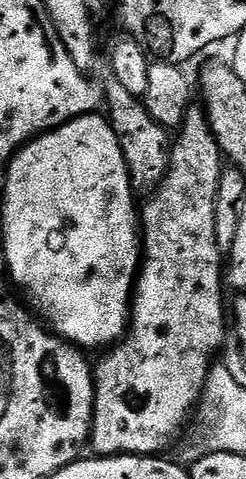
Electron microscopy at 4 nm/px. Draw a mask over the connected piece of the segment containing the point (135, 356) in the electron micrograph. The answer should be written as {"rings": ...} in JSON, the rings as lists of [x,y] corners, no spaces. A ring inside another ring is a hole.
{"rings":[[[200,107],[189,108],[188,114],[184,117],[184,124],[180,126],[174,140],[171,142],[168,155],[168,171],[164,176],[164,180],[155,187],[154,192],[151,194],[153,197],[145,205],[143,202],[138,213],[138,220],[142,230],[142,260],[130,302],[130,320],[127,330],[123,338],[111,346],[103,354],[105,357],[100,362],[95,362],[94,365],[96,402],[92,404],[92,435],[90,438],[90,449],[92,449],[93,454],[102,457],[163,454],[165,452],[164,448],[180,432],[182,432],[181,434],[185,432],[184,424],[187,423],[188,416],[194,413],[194,410],[200,404],[200,397],[204,394],[204,384],[208,378],[208,372],[212,370],[212,366],[217,360],[216,352],[224,345],[224,321],[226,325],[226,301],[224,305],[224,289],[220,286],[220,279],[222,283],[222,261],[220,265],[222,254],[215,239],[215,201],[222,172],[220,161],[222,162],[220,145],[216,142],[216,136],[208,122],[207,113]]]}

